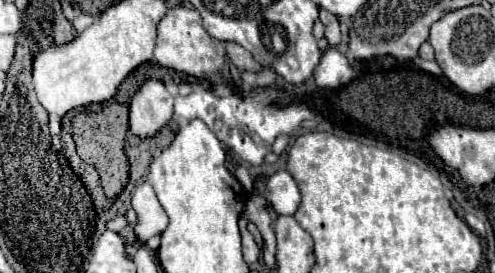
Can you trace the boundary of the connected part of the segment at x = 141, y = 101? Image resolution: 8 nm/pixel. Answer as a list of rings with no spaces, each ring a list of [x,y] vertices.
[[[149,80],[131,100],[131,134],[141,140],[153,138],[173,118],[173,96],[157,80]]]

